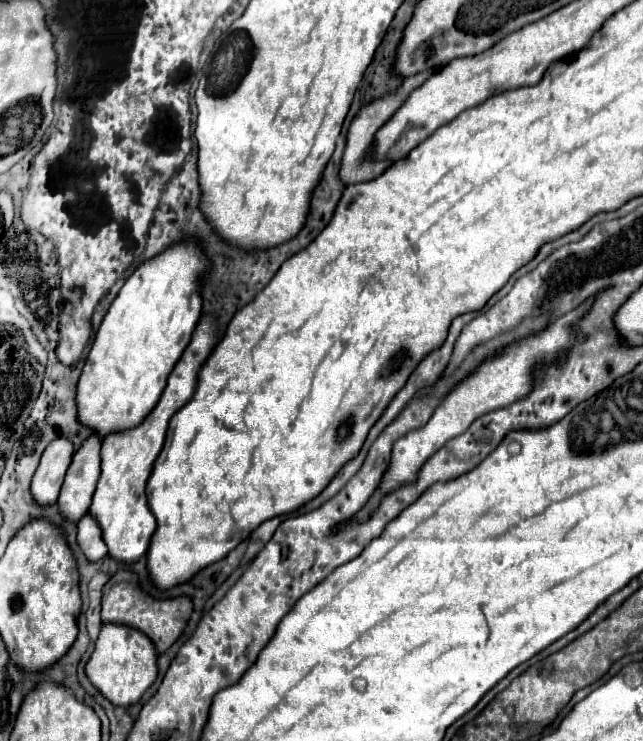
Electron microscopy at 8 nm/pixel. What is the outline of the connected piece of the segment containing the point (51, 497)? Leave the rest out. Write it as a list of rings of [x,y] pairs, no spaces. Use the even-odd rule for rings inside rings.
[[[64,436],[52,440],[46,446],[40,458],[40,466],[32,478],[32,492],[38,504],[46,506],[58,500],[66,468],[72,462],[72,454],[74,454],[74,446]]]

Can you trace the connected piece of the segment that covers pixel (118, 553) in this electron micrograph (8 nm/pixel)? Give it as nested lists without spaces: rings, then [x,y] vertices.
[[[204,316],[204,320],[200,320],[200,324],[194,330],[192,342],[188,344],[182,358],[174,366],[168,378],[168,386],[164,388],[152,412],[142,420],[142,424],[130,428],[128,432],[120,430],[118,434],[116,432],[108,434],[102,440],[102,474],[90,510],[104,532],[104,542],[108,546],[110,556],[116,560],[134,562],[142,554],[146,554],[150,546],[150,538],[156,530],[156,518],[148,508],[146,480],[152,472],[154,460],[162,450],[170,418],[192,398],[198,382],[198,372],[206,362],[206,358],[210,356],[210,352],[214,350],[216,342],[218,342],[218,324],[212,316]]]

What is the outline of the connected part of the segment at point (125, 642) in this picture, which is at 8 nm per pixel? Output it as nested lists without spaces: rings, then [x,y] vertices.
[[[102,622],[96,648],[86,664],[86,676],[90,682],[114,704],[130,706],[142,698],[142,694],[154,684],[158,676],[158,652],[144,632],[124,626]]]

